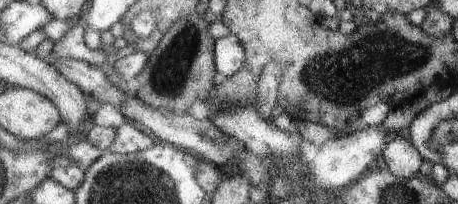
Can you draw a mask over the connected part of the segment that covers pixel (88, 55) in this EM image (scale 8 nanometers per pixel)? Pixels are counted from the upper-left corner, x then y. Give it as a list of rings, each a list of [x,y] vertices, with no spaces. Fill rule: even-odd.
[[[76,25],[70,31],[57,41],[52,49],[53,59],[60,61],[61,59],[75,59],[88,62],[92,65],[100,65],[104,63],[109,56],[109,49],[90,49],[84,43],[84,32],[86,27]]]

